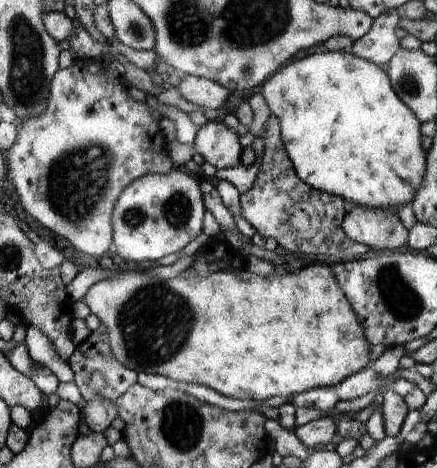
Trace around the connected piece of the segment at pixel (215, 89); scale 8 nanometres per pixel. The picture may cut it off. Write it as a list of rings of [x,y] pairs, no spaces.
[[[180,74],[180,83],[176,89],[186,101],[198,105],[200,110],[218,109],[228,96],[227,89],[219,83],[190,74]]]

